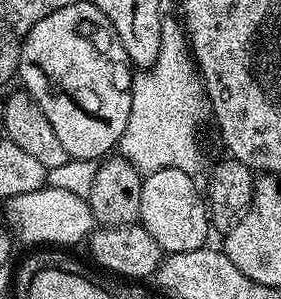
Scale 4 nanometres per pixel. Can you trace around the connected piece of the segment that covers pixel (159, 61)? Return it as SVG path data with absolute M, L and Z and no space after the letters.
M164 18L155 63L133 78L131 115L127 131L121 136L120 156L126 157L142 175L160 169L193 171L201 161L201 145L197 142L201 105L203 109L203 86L191 60L184 28L178 20Z

